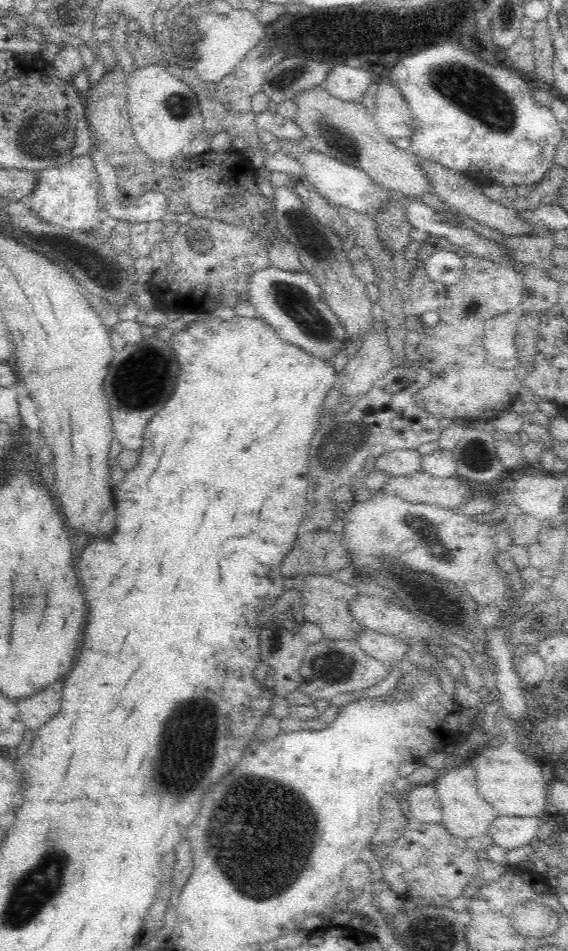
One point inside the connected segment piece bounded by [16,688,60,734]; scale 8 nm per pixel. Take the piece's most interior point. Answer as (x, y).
(41, 707)

